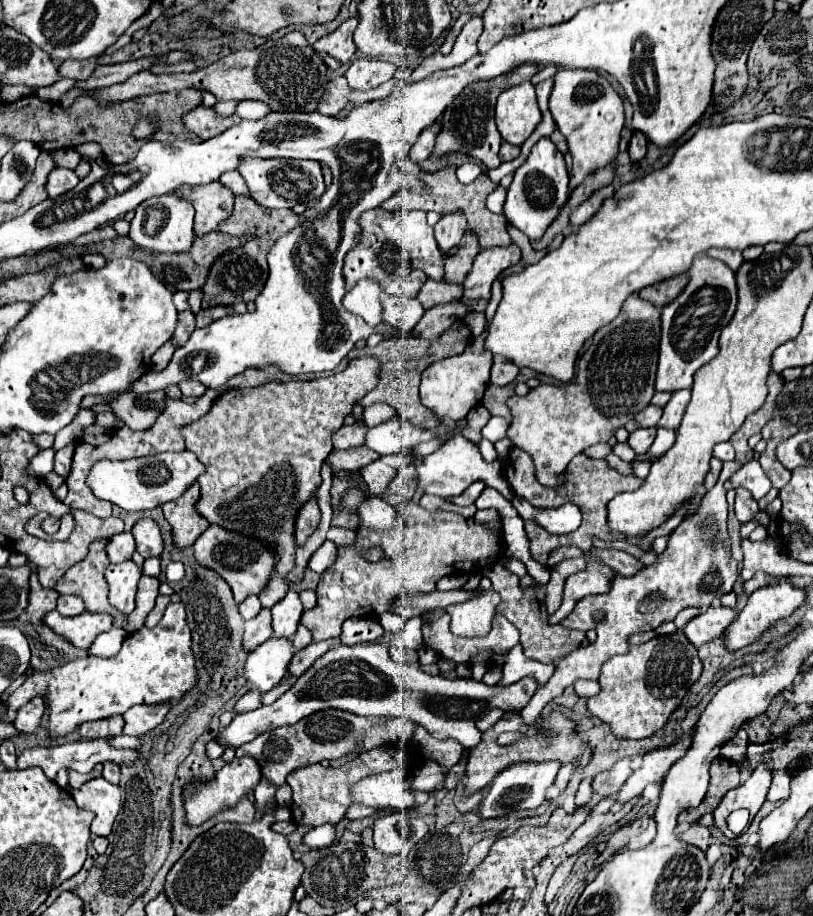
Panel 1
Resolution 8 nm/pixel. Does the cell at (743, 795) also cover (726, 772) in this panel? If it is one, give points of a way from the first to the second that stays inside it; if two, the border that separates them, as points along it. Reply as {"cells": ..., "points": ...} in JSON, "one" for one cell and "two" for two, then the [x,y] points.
{"cells":"two","points":[[713,813],[720,805],[722,798],[730,790],[740,786],[744,778]]}

